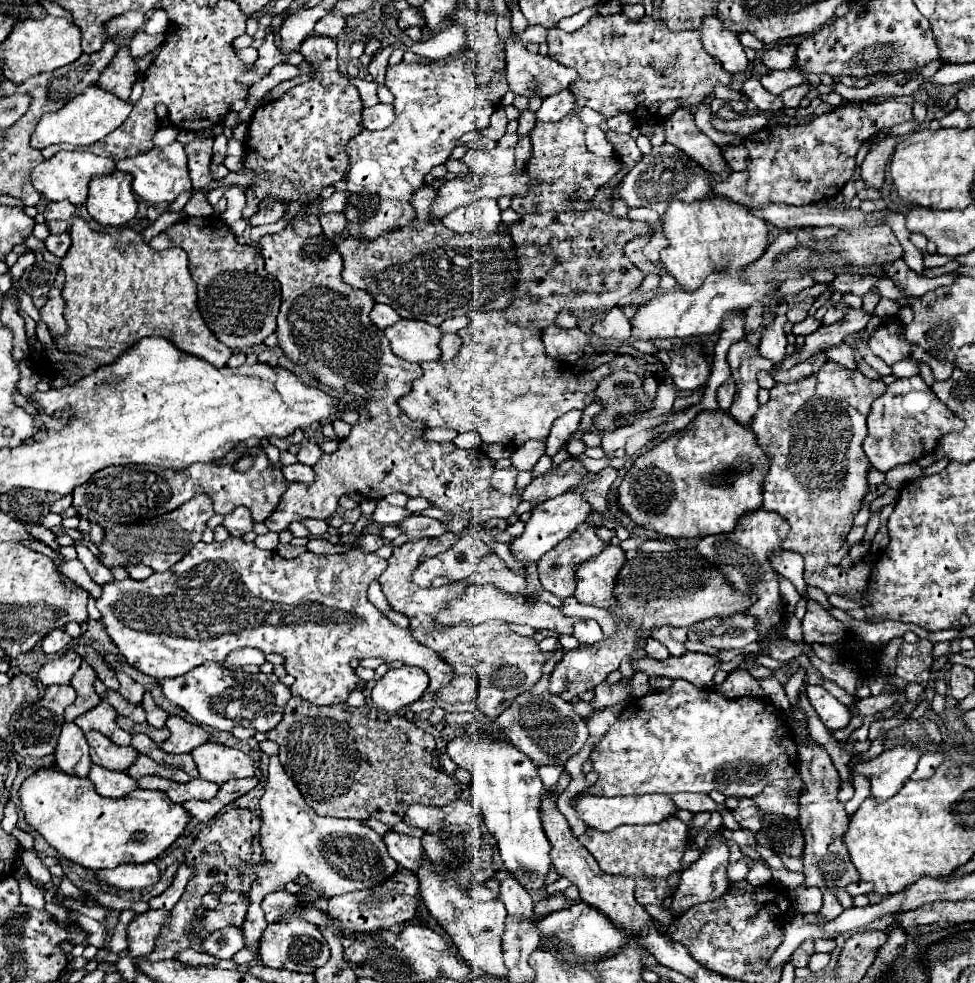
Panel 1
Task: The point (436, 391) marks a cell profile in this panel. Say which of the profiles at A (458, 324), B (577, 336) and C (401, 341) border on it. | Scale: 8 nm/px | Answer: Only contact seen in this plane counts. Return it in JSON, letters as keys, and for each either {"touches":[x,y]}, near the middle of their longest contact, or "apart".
{"A":{"touches":[465,326]},"B":{"touches":[547,354]},"C":{"touches":[429,360]}}

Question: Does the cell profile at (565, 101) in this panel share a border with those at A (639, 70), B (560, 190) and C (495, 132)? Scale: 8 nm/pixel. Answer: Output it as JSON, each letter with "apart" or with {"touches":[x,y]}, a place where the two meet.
{"A":{"touches":[573,97]},"B":{"touches":[556,119]},"C":"apart"}

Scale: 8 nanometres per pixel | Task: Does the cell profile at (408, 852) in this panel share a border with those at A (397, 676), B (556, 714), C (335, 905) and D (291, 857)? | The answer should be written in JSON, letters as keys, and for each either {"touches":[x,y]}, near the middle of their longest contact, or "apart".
{"A":"apart","B":"apart","C":{"touches":[407,869]},"D":{"touches":[388,851]}}

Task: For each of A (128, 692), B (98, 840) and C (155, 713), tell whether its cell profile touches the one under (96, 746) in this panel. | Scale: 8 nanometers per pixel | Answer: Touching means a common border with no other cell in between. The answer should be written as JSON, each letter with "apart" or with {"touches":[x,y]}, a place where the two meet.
{"A":"apart","B":"apart","C":"apart"}

